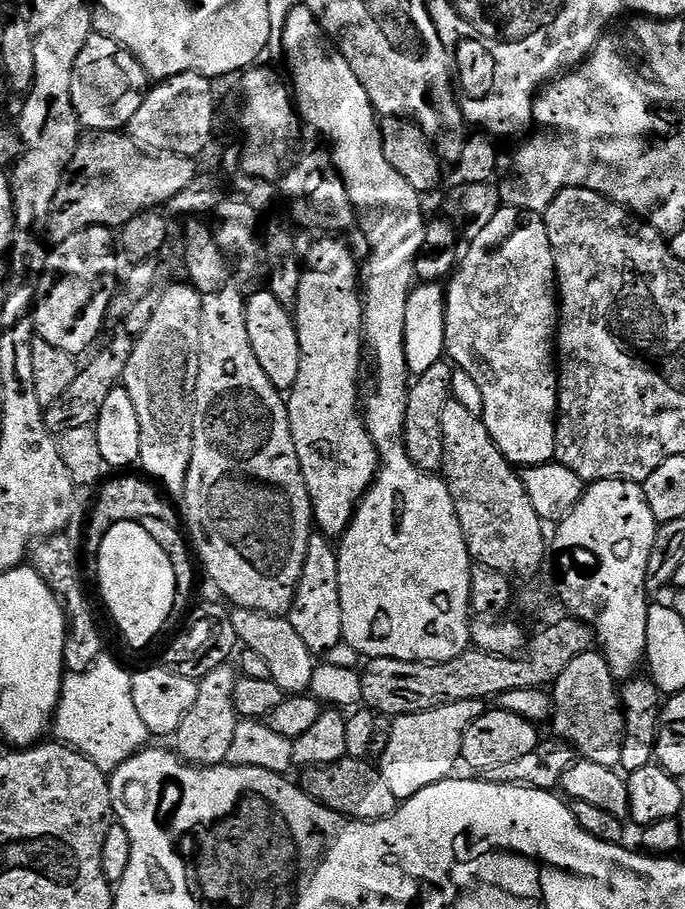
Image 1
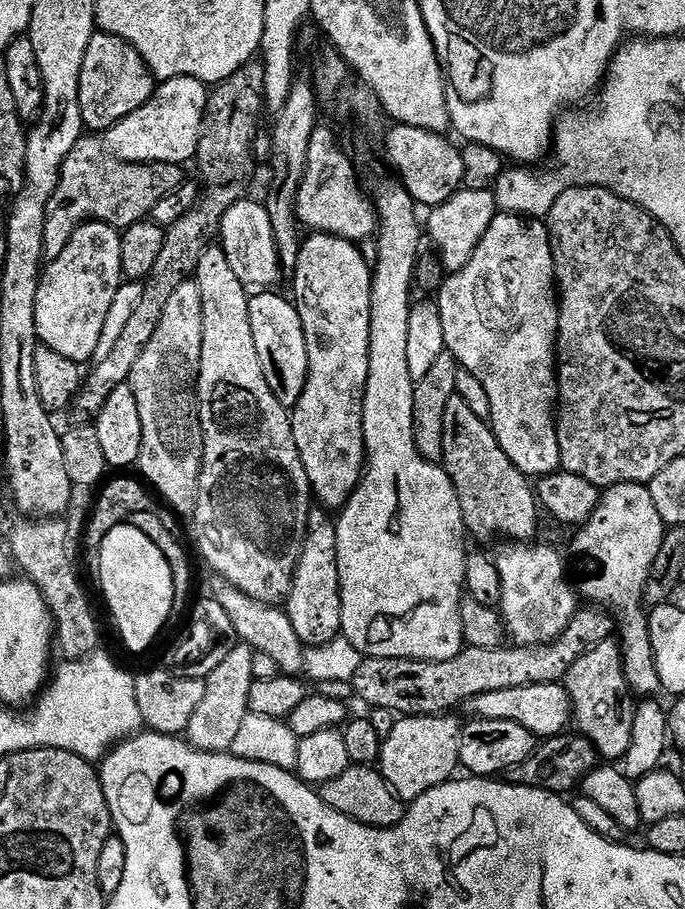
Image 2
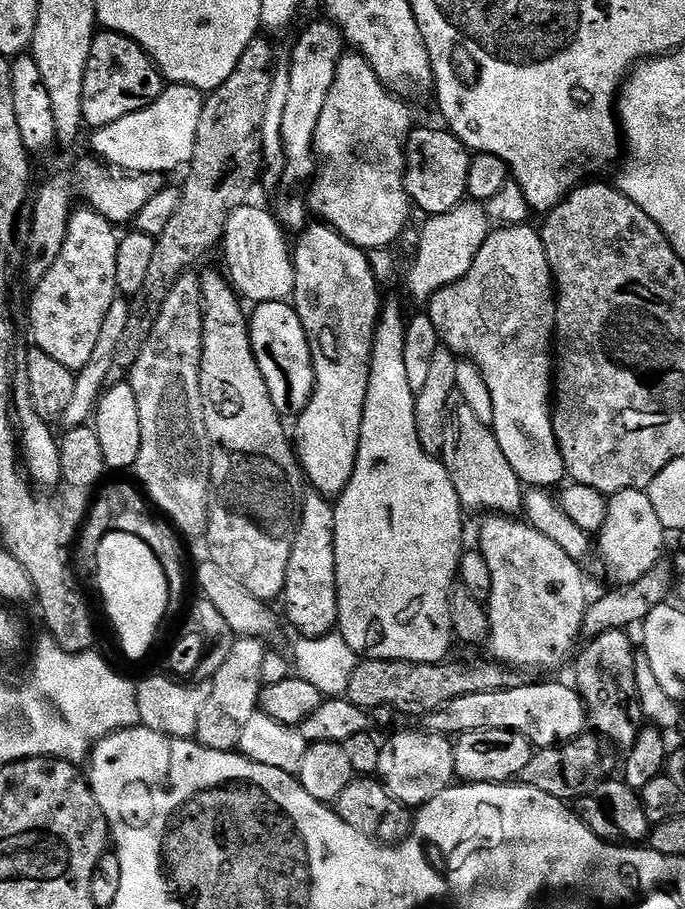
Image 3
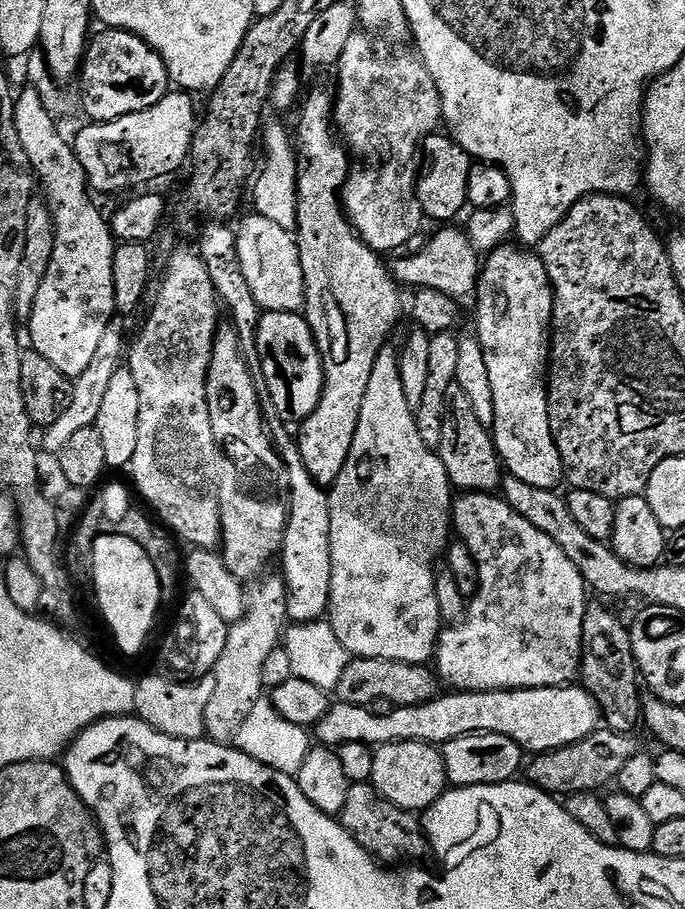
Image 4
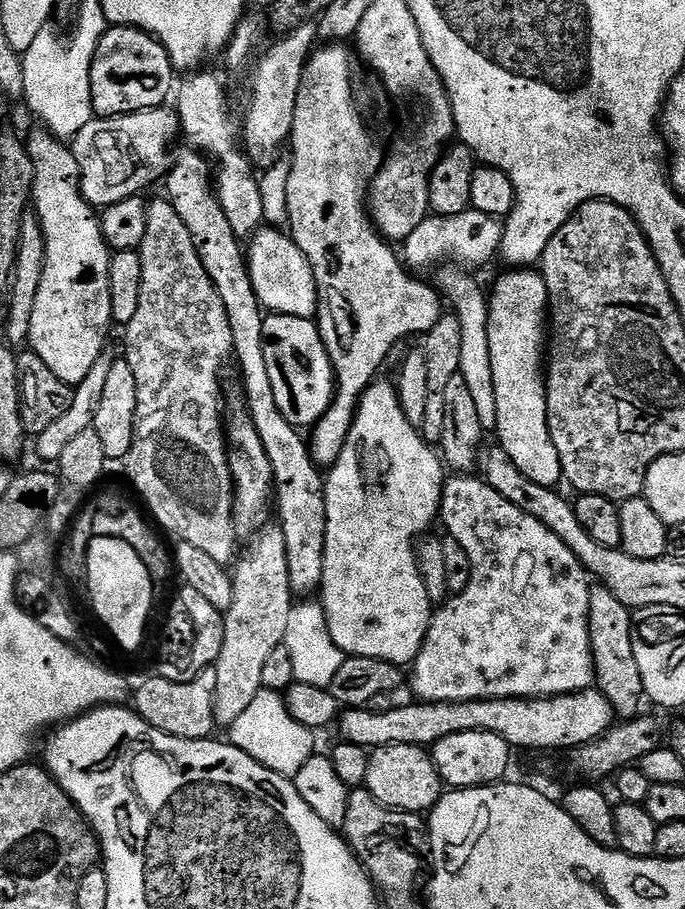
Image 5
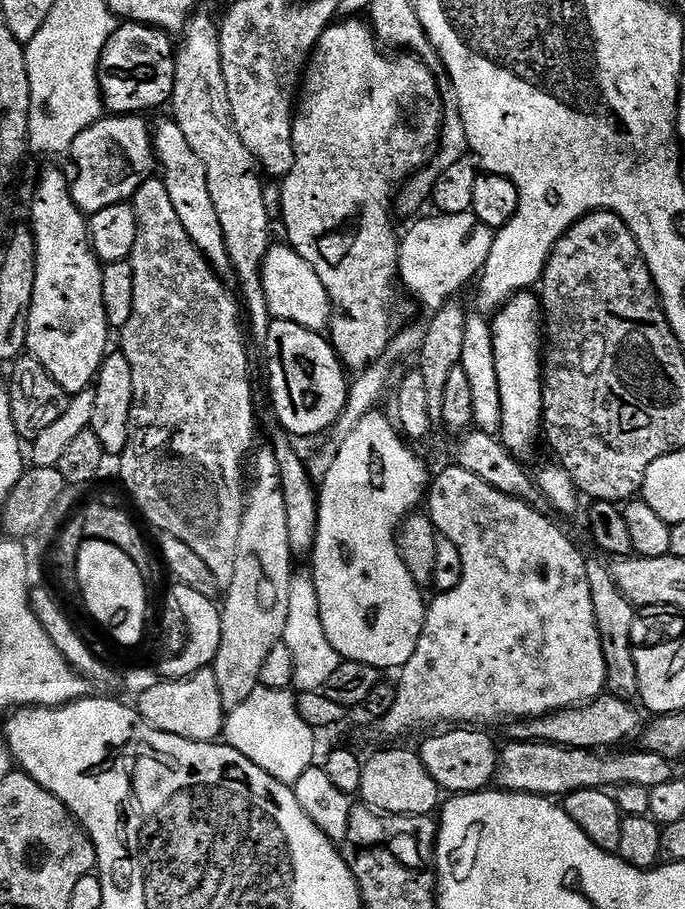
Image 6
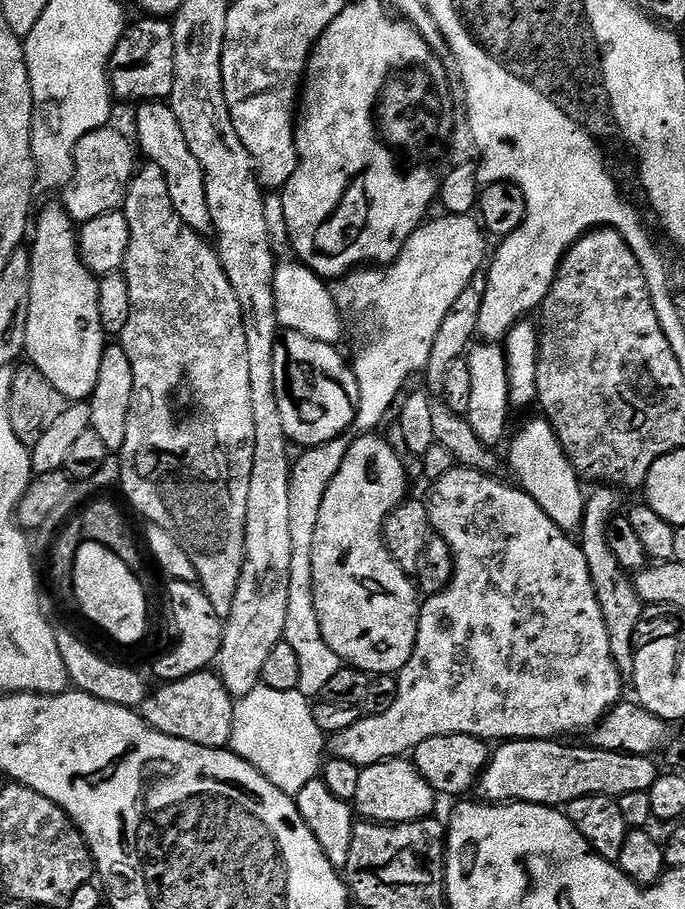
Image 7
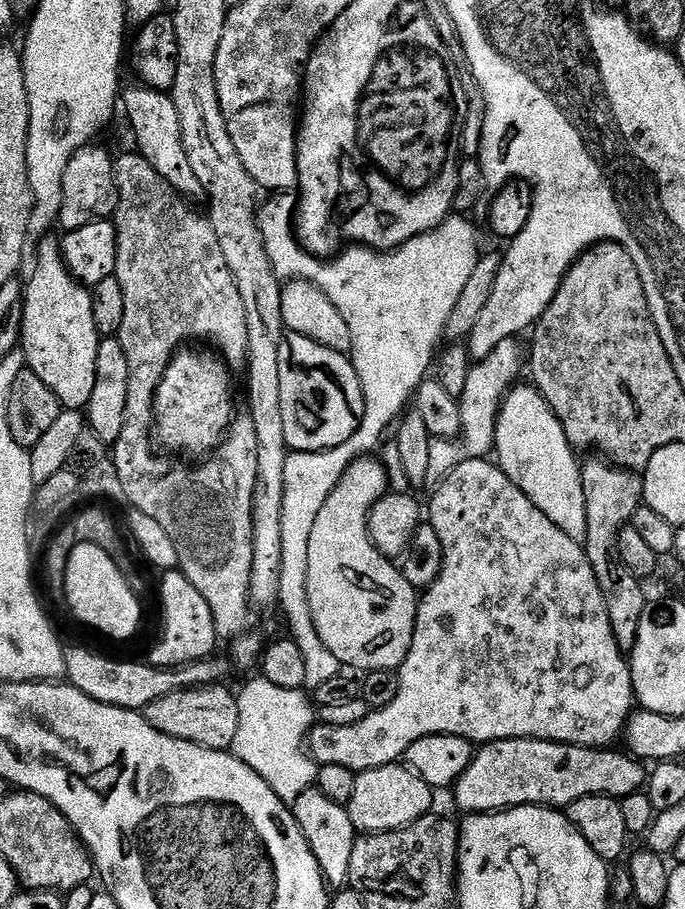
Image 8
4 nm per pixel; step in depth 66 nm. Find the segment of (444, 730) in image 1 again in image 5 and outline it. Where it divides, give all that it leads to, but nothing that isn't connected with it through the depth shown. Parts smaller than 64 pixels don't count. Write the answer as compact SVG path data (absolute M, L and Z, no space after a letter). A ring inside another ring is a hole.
M387 744L381 748L371 749L368 761L370 770L366 770L366 782L364 787L368 793L382 806L396 808L399 812L427 813L440 801L442 795L442 781L436 764L431 755L419 744Z

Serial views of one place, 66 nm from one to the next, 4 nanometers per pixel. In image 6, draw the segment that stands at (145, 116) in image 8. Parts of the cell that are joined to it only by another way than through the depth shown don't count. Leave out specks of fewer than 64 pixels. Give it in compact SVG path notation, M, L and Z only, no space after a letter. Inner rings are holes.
M175 118L160 120L151 125L152 149L156 152L156 163L162 173L166 186L166 194L170 194L170 202L174 211L190 234L190 242L198 246L198 250L206 258L206 262L221 280L233 279L230 250L226 250L226 234L222 234L222 222L218 222L218 210L214 210L214 202L210 198L210 184L206 182L206 168L202 166L202 158L194 154L190 142L186 142L186 134L182 134L182 126L178 126Z

